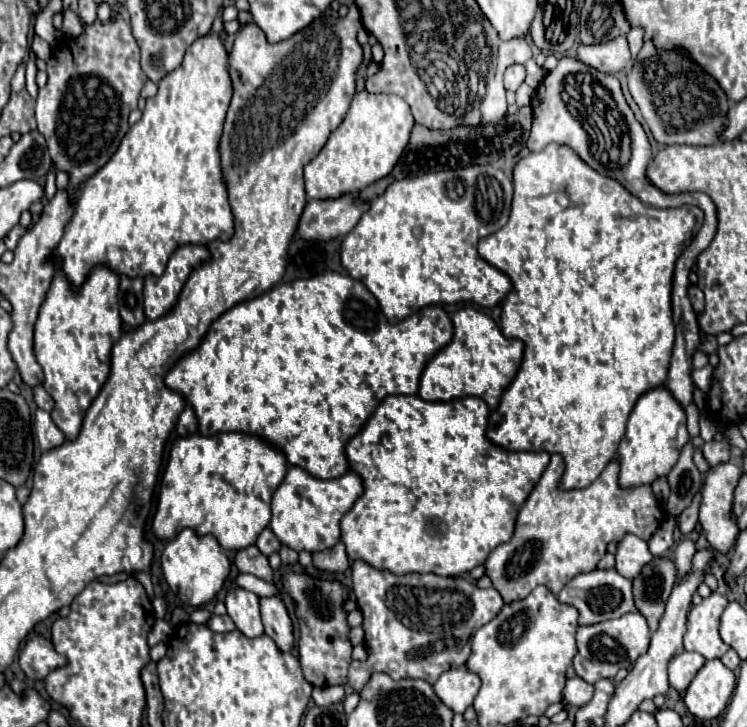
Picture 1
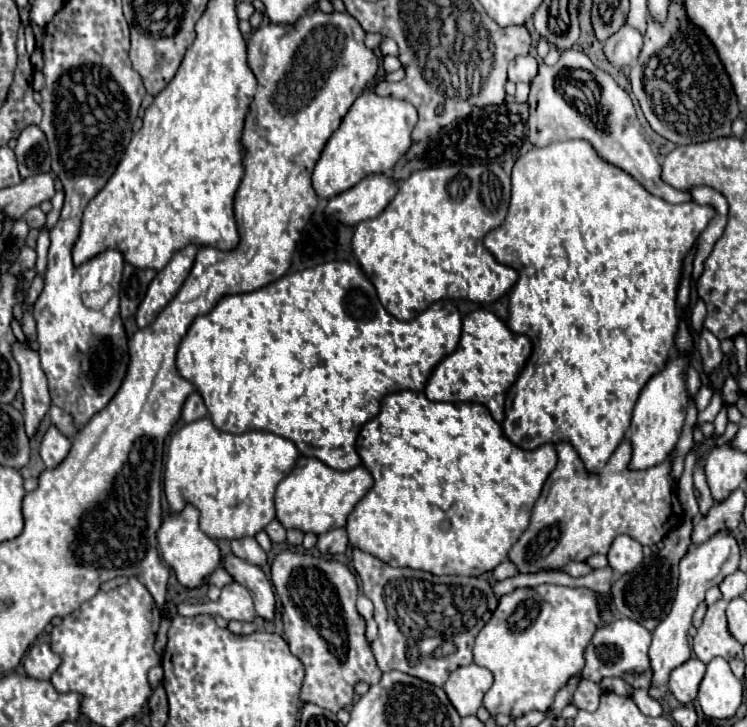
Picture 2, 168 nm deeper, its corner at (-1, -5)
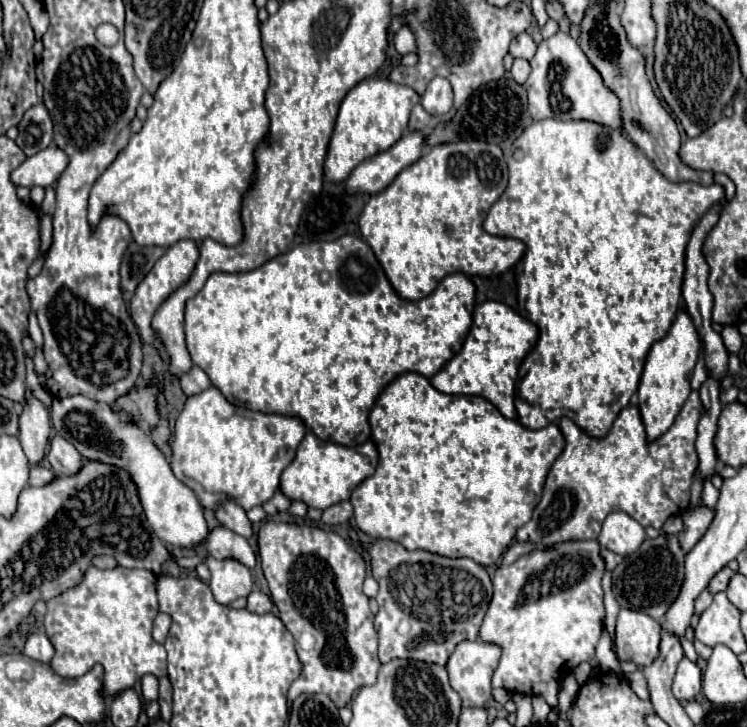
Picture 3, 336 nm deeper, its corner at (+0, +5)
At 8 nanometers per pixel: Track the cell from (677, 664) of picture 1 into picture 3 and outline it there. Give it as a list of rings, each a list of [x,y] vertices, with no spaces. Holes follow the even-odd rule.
[[[683,657],[673,679],[673,695],[679,701],[691,701],[701,691],[701,669],[695,661]]]

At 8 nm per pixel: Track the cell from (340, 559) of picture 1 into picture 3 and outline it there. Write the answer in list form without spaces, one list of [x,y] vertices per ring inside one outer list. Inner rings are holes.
[[[343,501],[325,509],[321,521],[323,525],[345,525],[351,521],[351,517],[353,517],[353,507],[349,501]]]

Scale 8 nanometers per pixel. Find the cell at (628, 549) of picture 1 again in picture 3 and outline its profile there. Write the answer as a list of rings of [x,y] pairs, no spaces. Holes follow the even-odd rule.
[[[619,511],[619,513],[611,513],[603,521],[599,545],[607,547],[617,555],[631,555],[639,549],[643,539],[645,539],[645,529],[627,513]]]

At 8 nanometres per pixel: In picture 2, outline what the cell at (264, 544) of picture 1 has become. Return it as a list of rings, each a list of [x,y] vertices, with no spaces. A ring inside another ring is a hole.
[[[274,519],[272,523],[268,523],[266,533],[270,535],[270,539],[272,539],[274,543],[282,543],[282,541],[286,541],[286,529],[282,527],[282,523],[280,523],[278,519]]]

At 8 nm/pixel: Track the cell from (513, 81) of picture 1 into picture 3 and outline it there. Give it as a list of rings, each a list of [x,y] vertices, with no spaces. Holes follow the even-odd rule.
[[[521,33],[519,37],[515,37],[515,41],[511,41],[511,49],[509,49],[513,59],[527,59],[527,61],[533,59],[535,51],[537,51],[537,45],[533,43],[529,33]]]

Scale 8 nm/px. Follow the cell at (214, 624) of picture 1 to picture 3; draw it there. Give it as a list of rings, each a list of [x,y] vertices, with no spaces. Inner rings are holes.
[[[253,591],[253,593],[247,597],[247,609],[249,609],[251,613],[263,615],[263,613],[269,613],[271,607],[273,607],[271,599],[269,599],[265,593],[261,593],[261,591]]]

